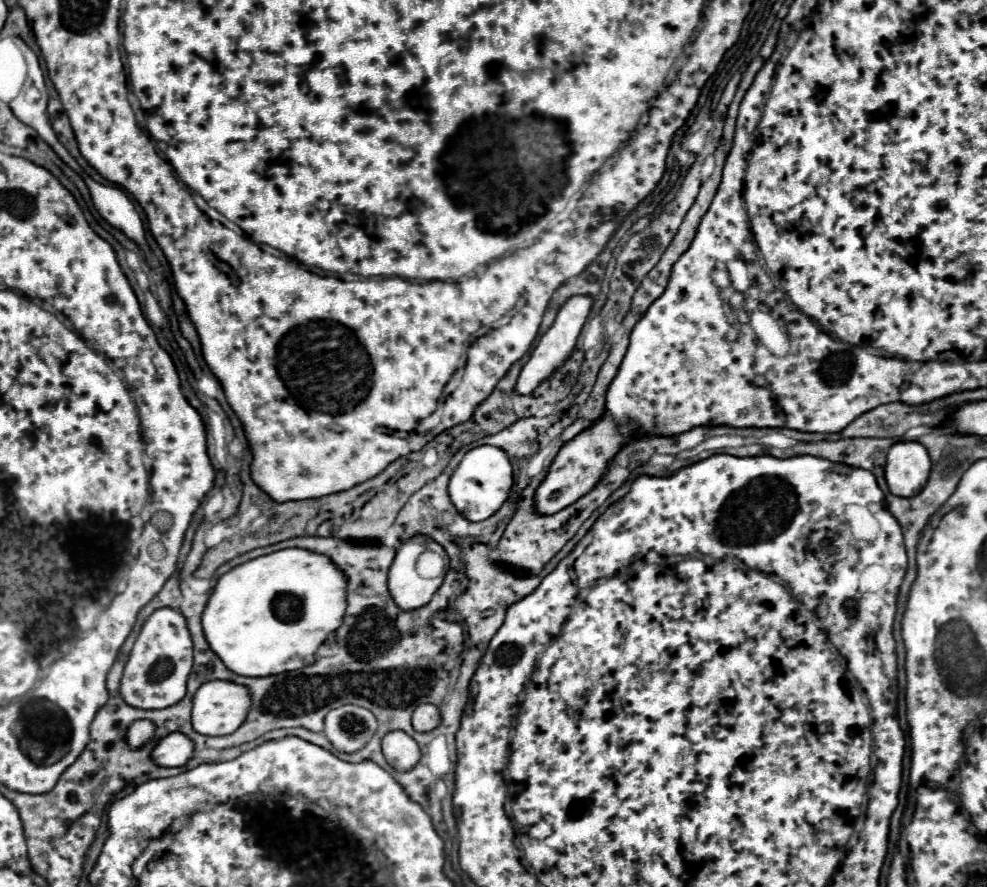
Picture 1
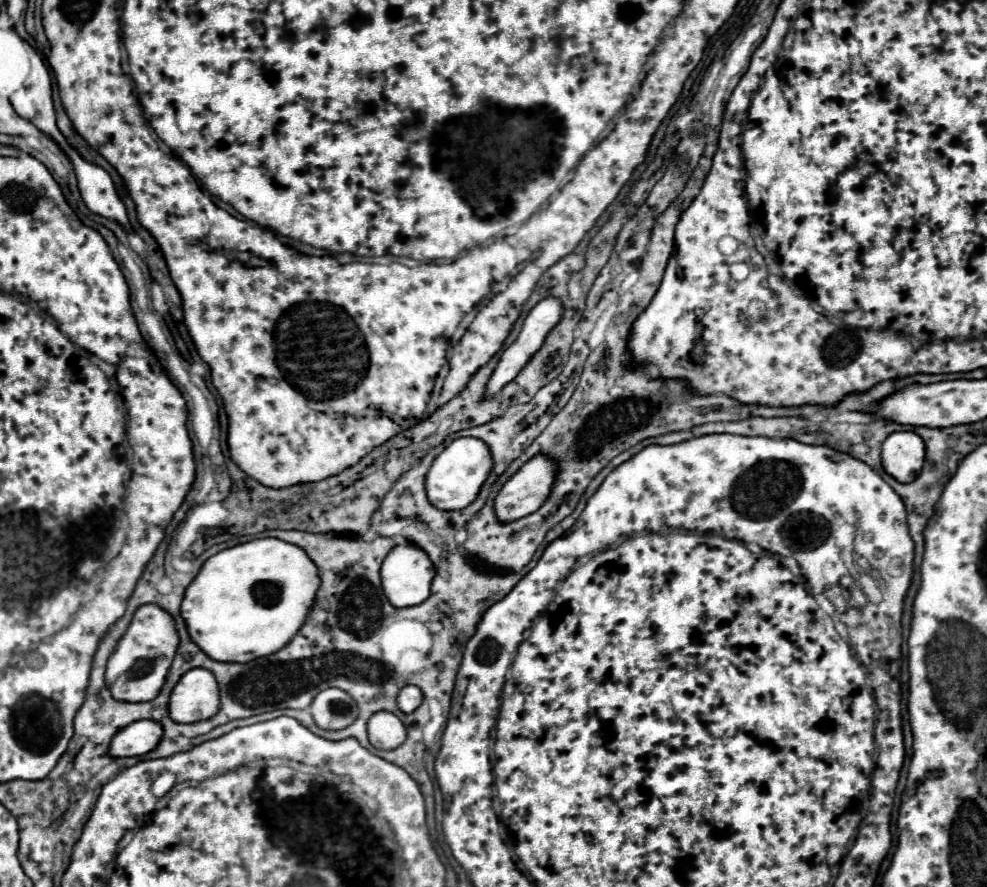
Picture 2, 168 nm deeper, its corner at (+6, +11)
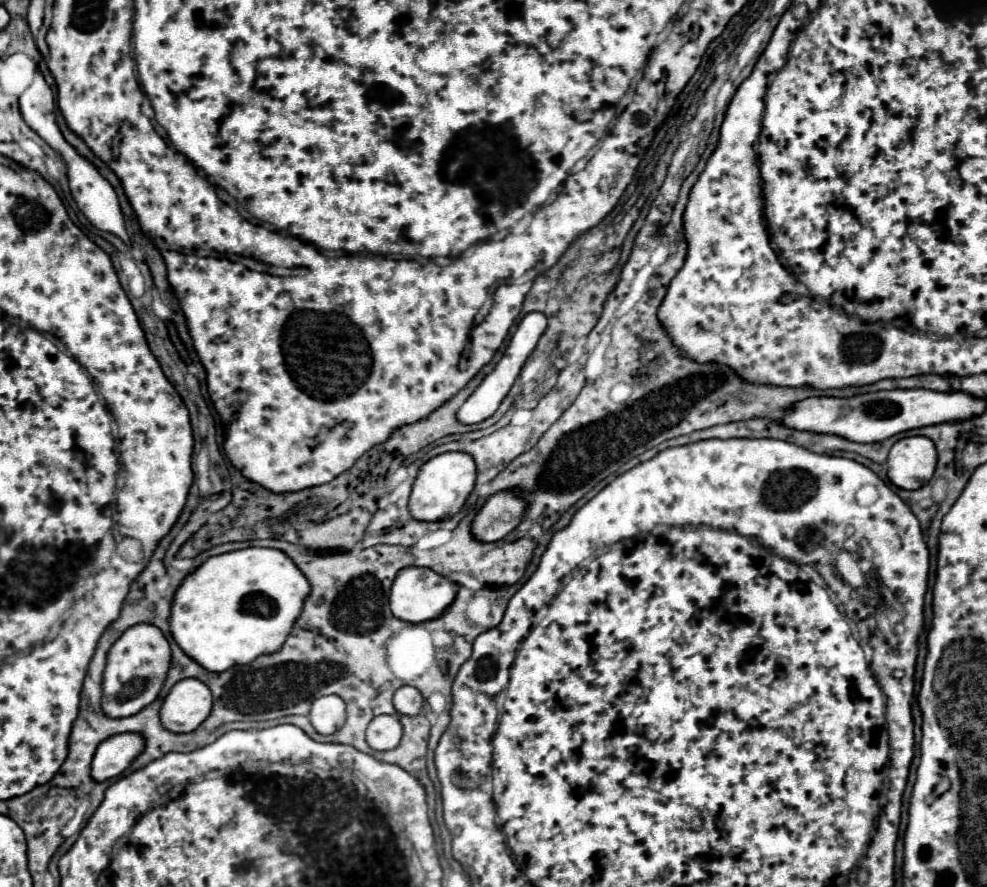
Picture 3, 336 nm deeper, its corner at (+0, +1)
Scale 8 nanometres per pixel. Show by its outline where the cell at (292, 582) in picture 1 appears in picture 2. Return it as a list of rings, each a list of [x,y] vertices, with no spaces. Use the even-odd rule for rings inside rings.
[[[252,539],[248,543],[240,543],[236,547],[224,549],[216,555],[212,555],[204,567],[198,571],[196,579],[190,583],[190,587],[184,593],[184,601],[182,601],[182,617],[186,619],[188,625],[188,633],[192,637],[192,641],[214,661],[224,661],[224,663],[244,663],[244,661],[254,661],[256,657],[266,657],[272,655],[276,651],[280,651],[284,645],[288,645],[288,641],[292,641],[292,637],[300,631],[300,625],[304,625],[304,621],[308,619],[308,609],[312,609],[312,605],[316,603],[316,589],[320,589],[320,571],[316,569],[316,565],[312,565],[312,559],[304,553],[304,549],[300,549],[298,545],[280,541],[280,539]]]

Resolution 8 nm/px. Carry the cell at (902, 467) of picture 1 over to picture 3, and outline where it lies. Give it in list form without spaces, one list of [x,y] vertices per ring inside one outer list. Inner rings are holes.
[[[904,437],[890,449],[888,479],[900,489],[920,489],[932,479],[936,461],[938,453],[928,437]]]

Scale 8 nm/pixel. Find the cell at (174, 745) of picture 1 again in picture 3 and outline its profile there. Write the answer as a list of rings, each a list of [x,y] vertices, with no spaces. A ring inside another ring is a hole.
[[[122,733],[112,735],[110,739],[104,739],[98,745],[98,751],[94,753],[90,775],[94,781],[106,781],[116,775],[120,775],[132,759],[144,751],[144,739],[138,733]]]

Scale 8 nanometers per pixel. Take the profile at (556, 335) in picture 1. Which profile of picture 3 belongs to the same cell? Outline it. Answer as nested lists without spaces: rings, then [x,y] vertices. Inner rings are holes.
[[[526,313],[524,319],[518,323],[516,327],[516,333],[512,335],[502,359],[496,363],[496,367],[482,379],[482,383],[474,389],[474,393],[464,401],[464,405],[458,409],[456,417],[460,423],[466,423],[466,425],[474,425],[474,423],[482,423],[484,419],[488,419],[490,415],[494,415],[494,411],[500,407],[502,399],[508,395],[512,383],[516,381],[522,365],[526,363],[528,355],[534,351],[540,335],[544,333],[546,329],[546,317],[542,313]]]

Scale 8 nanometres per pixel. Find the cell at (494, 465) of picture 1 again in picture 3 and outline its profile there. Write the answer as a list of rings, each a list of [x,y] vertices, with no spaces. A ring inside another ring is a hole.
[[[456,451],[432,457],[420,467],[414,479],[408,501],[410,515],[418,521],[442,521],[448,515],[456,515],[462,509],[464,501],[468,499],[470,491],[474,489],[474,481],[476,481],[476,465],[470,455]]]

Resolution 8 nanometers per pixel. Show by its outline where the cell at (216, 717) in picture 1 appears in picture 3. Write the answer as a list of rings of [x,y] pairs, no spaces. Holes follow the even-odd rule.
[[[198,679],[178,681],[160,707],[160,721],[172,733],[194,731],[212,709],[212,693]]]

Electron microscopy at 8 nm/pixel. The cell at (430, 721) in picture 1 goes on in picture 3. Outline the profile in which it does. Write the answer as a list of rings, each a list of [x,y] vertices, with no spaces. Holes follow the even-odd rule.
[[[404,685],[394,693],[394,707],[400,715],[418,715],[422,711],[424,699],[416,687]]]

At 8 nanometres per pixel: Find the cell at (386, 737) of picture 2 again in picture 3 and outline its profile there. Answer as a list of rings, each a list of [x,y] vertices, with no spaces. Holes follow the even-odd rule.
[[[378,715],[366,729],[366,741],[376,751],[394,749],[402,739],[402,725],[396,715]]]

